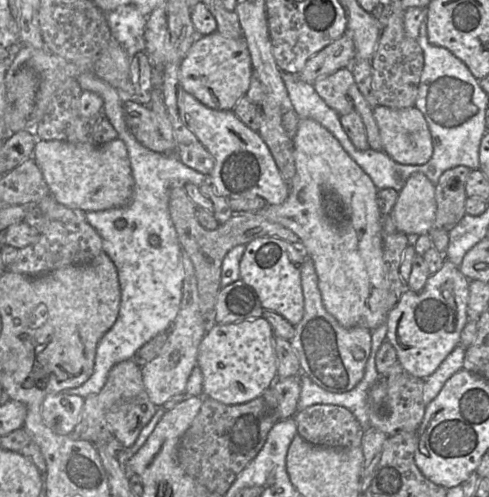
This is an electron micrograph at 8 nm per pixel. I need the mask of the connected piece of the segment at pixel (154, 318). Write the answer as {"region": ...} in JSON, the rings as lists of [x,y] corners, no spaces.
{"region":[[[92,72],[81,74],[77,80],[83,91],[102,97],[102,113],[127,147],[134,179],[132,199],[126,206],[86,213],[87,222],[101,237],[103,253],[117,269],[121,291],[118,318],[98,343],[92,375],[81,386],[62,392],[86,398],[101,391],[113,366],[131,359],[143,345],[168,330],[176,319],[182,299],[184,268],[182,249],[169,214],[170,190],[175,184],[200,186],[207,176],[184,165],[176,154],[158,153],[139,143],[126,125],[124,101],[117,89]]]}

